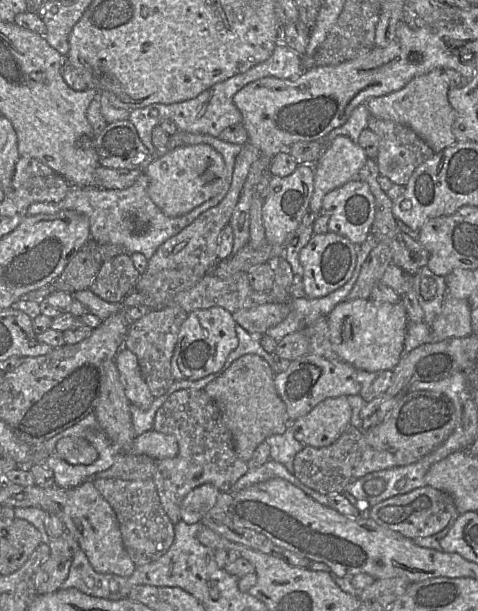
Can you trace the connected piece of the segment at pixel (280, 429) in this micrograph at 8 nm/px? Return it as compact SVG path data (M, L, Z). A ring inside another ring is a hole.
M246 354L234 361L204 391L218 406L222 419L230 430L237 456L248 462L257 446L267 437L283 434L291 424L285 403L275 387L275 373L269 363L257 354Z

